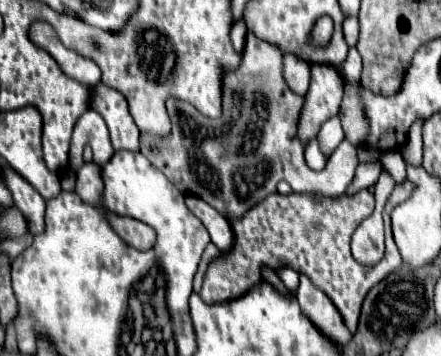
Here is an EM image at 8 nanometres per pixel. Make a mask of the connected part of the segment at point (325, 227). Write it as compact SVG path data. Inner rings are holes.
M402 181L389 196L383 211L386 255L380 263L372 267L356 263L350 253L350 237L356 225L374 209L374 195L368 189L362 189L354 195L342 193L338 197L320 197L320 193L268 195L264 201L248 209L242 217L230 219L236 235L234 247L228 253L216 257L216 261L209 265L200 291L202 299L206 303L236 299L260 281L260 265L268 265L272 269L288 265L308 275L318 289L324 289L324 293L334 301L334 305L342 313L346 327L354 333L360 321L360 305L364 303L368 289L372 289L372 285L378 285L384 277L388 277L388 273L394 273L402 265L402 257L396 249L390 231L390 213L394 205L412 195L412 189L412 181Z

